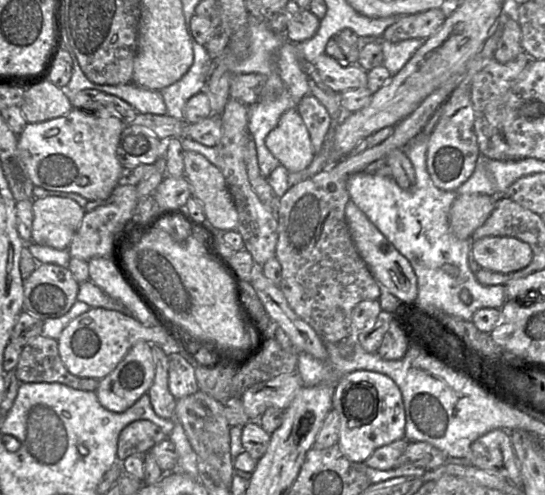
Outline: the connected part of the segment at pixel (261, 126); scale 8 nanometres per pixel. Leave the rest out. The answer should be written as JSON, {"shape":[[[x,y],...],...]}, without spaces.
{"shape":[[[276,70],[266,76],[260,100],[248,106],[248,131],[255,142],[258,167],[265,179],[280,165],[266,147],[266,138],[281,116],[287,110],[295,109],[295,102]]]}

